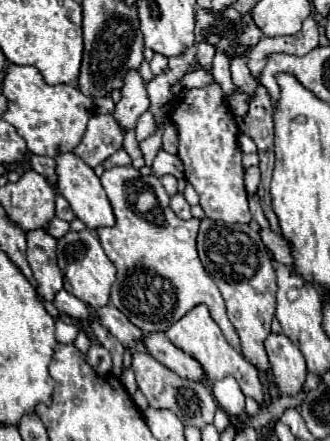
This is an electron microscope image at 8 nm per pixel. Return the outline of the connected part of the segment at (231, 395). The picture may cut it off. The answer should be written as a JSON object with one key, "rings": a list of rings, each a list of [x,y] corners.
{"rings":[[[224,377],[220,381],[214,381],[212,393],[214,393],[218,405],[230,417],[240,417],[244,413],[244,395],[234,377]]]}

